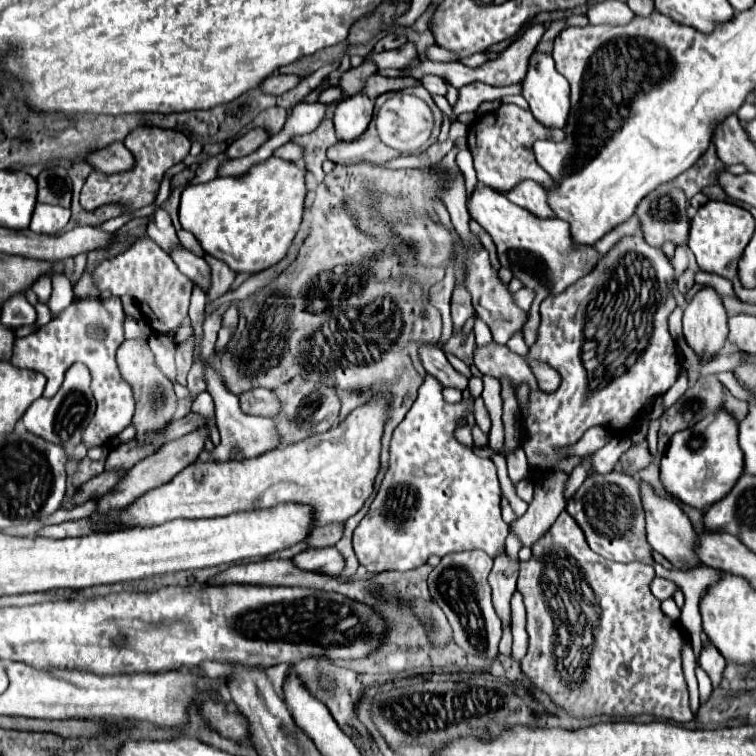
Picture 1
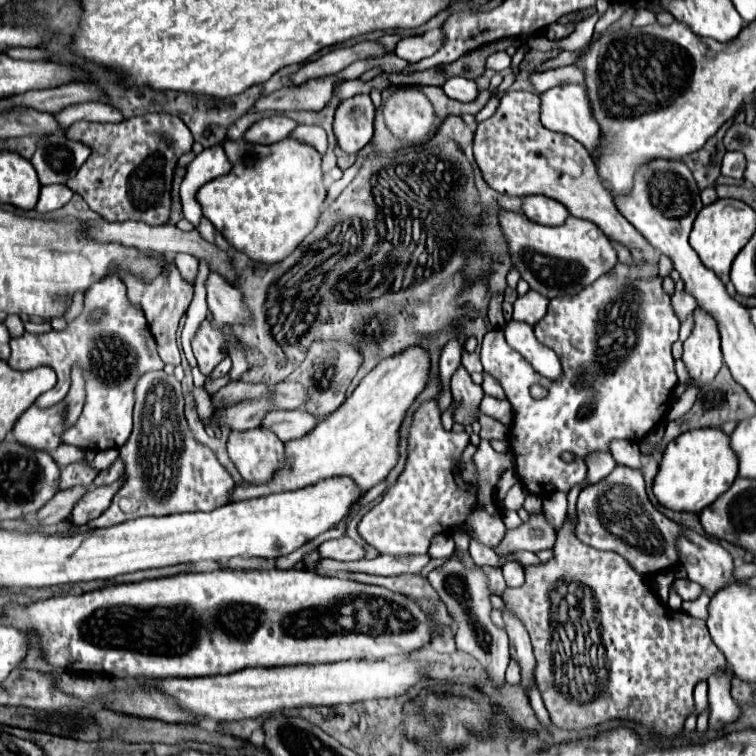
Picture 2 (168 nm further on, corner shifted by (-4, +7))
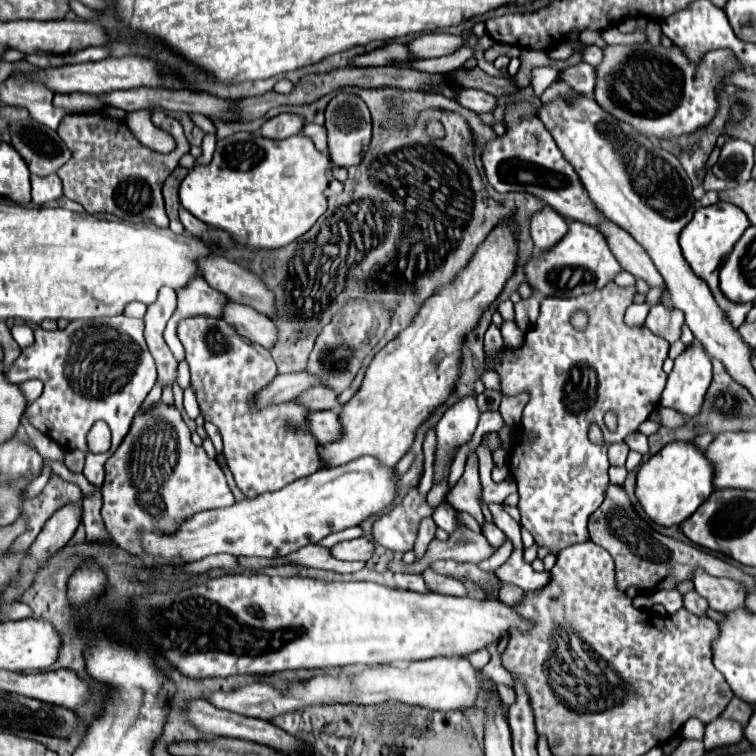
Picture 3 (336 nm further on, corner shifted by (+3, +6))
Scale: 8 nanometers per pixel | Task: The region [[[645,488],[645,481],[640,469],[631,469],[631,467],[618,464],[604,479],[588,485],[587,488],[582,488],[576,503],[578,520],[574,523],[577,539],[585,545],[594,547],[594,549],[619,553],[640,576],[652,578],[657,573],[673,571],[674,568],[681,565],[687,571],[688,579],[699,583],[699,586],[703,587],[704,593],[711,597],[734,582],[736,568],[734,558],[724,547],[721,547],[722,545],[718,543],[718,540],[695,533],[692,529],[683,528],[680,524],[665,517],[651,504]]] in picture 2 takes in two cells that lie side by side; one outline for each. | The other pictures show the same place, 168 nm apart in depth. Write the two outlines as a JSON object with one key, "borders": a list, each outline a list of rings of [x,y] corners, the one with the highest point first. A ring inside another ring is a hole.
{"borders":[[[[617,464],[604,479],[580,491],[574,531],[577,539],[585,545],[619,553],[636,573],[652,578],[657,573],[673,571],[680,566],[677,540],[683,533],[683,527],[665,517],[651,504],[645,488],[640,469]]],[[[683,528],[677,540],[680,565],[690,581],[699,583],[704,593],[714,596],[734,582],[734,558],[718,540]]]]}

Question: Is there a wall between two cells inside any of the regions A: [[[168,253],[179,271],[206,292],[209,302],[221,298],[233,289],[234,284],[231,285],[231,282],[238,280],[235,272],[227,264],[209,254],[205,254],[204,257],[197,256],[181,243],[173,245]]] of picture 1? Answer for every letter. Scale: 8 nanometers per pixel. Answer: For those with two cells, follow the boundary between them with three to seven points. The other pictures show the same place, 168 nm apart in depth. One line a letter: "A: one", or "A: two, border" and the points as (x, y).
A: two, border (204, 257), (209, 269), (209, 284), (206, 291)

